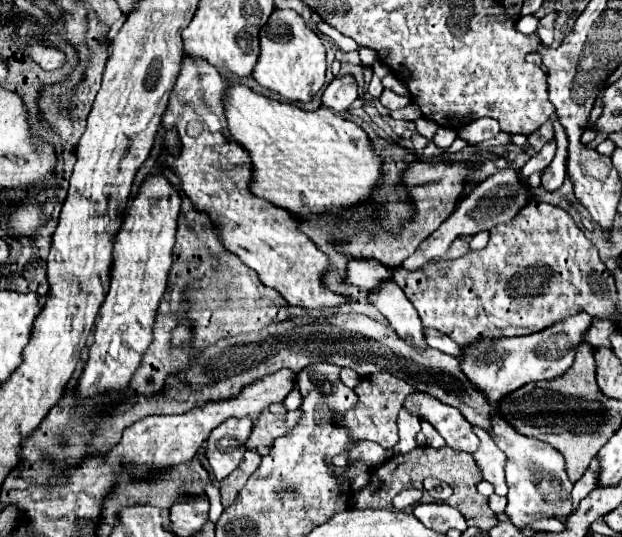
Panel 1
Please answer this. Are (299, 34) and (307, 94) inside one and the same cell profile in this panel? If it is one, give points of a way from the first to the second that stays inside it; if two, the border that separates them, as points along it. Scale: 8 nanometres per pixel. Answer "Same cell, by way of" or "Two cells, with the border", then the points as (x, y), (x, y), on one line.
Same cell, by way of (305, 65)

